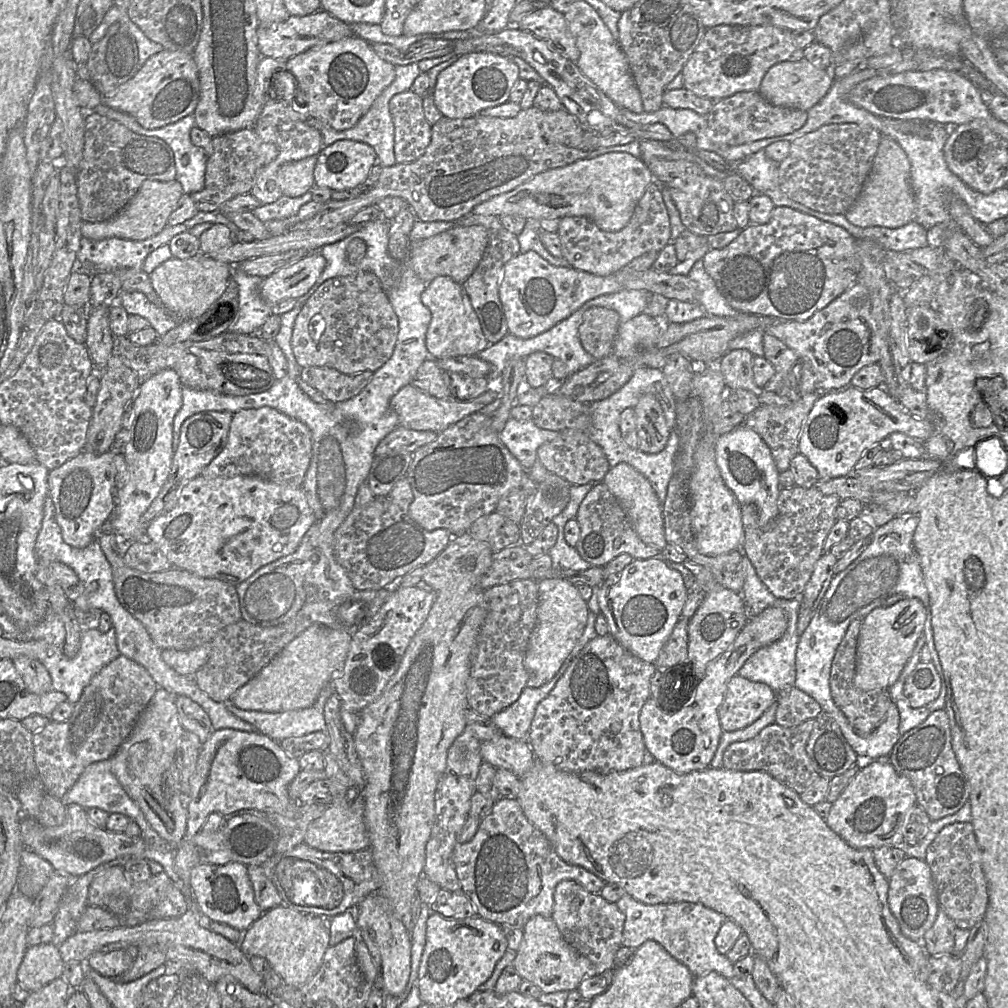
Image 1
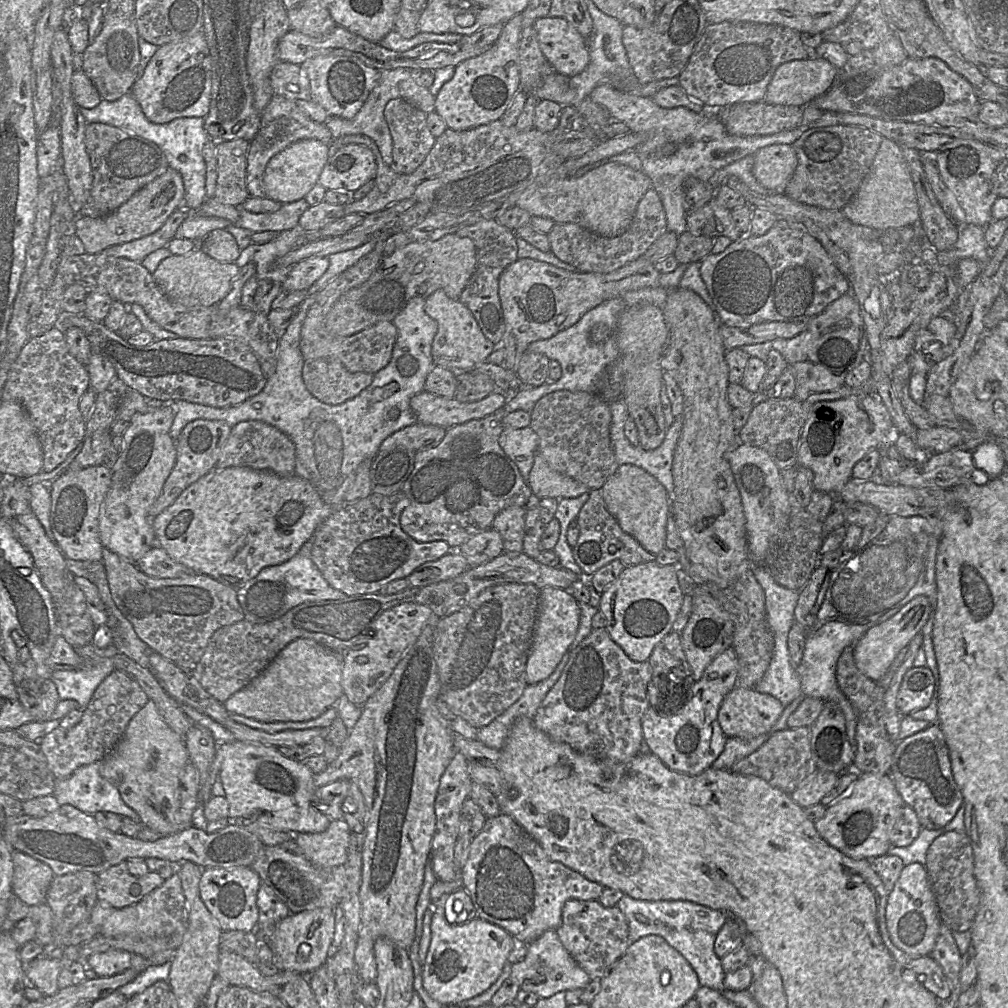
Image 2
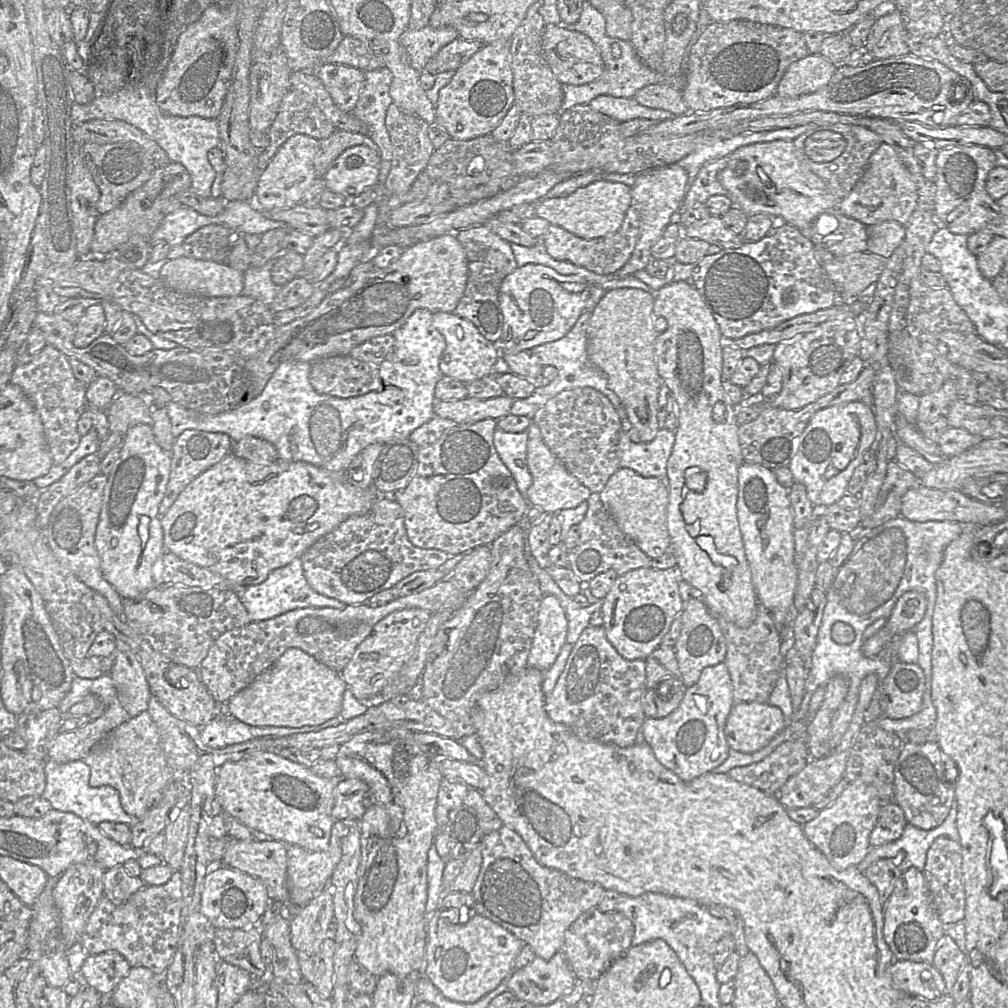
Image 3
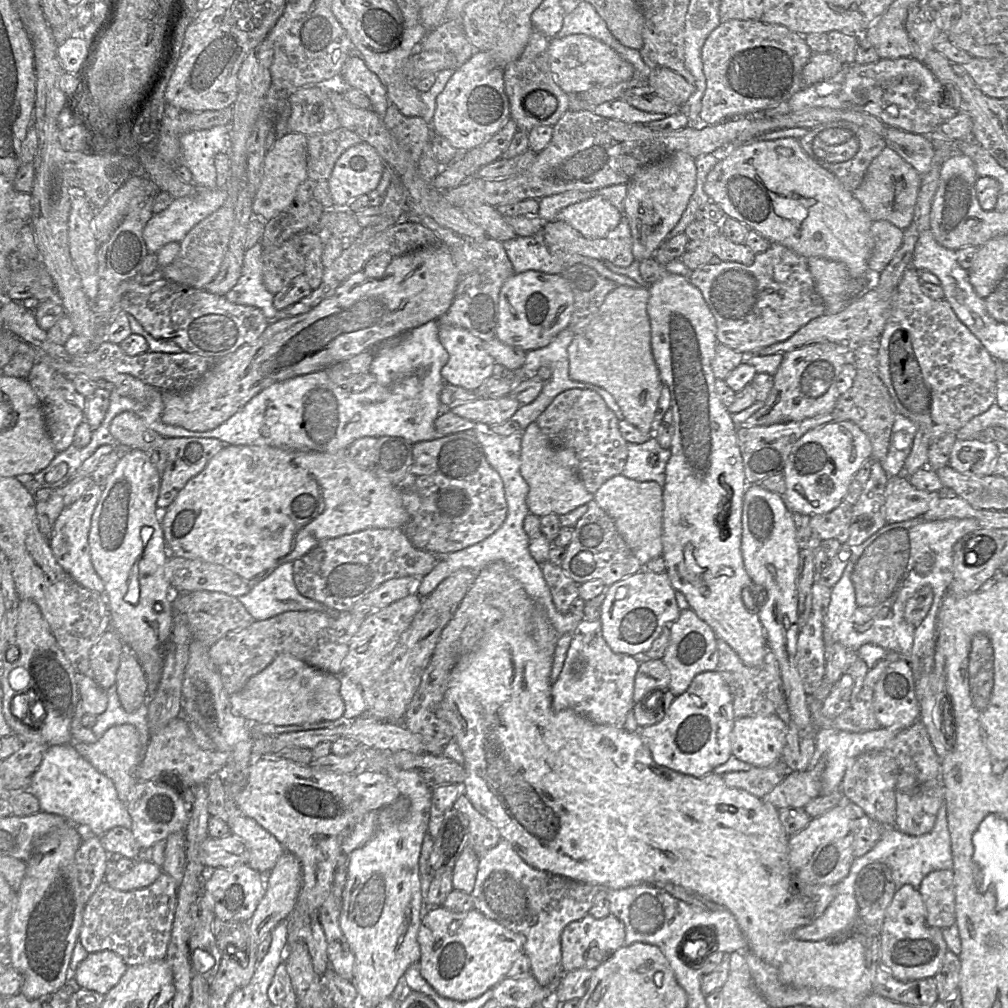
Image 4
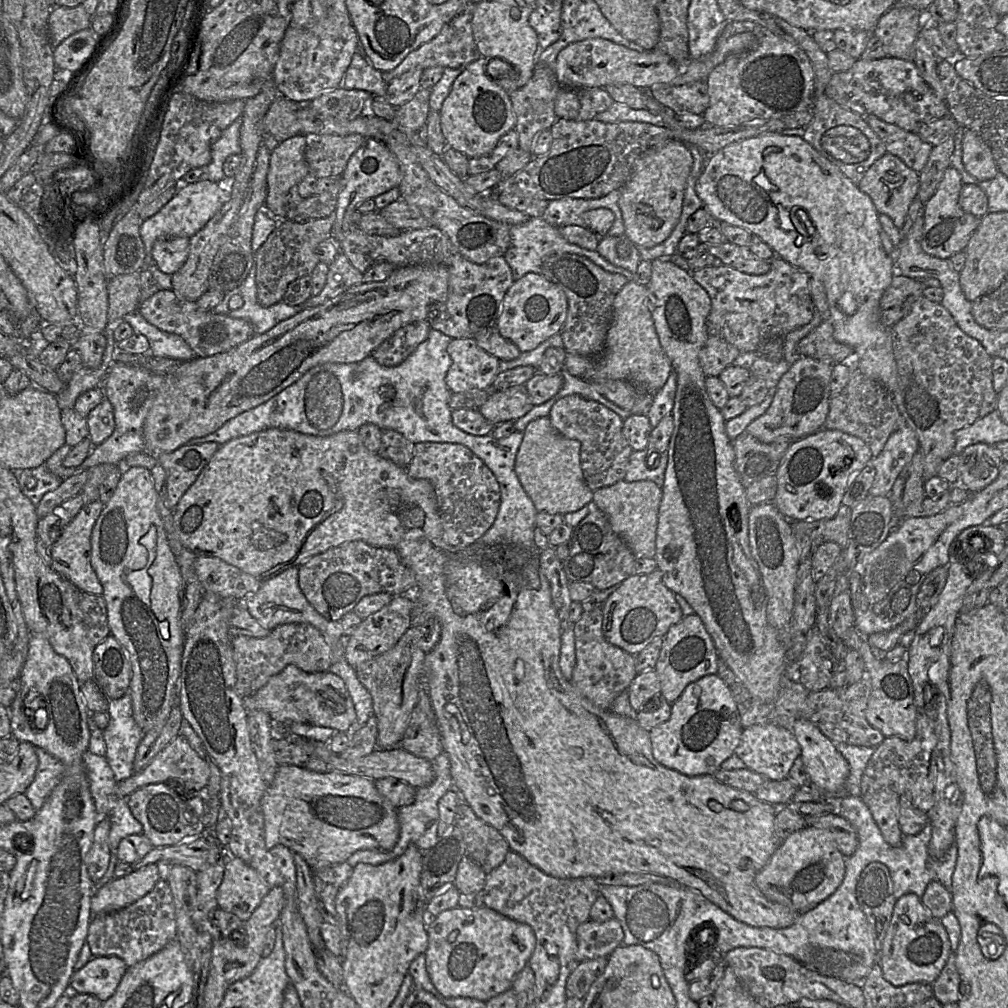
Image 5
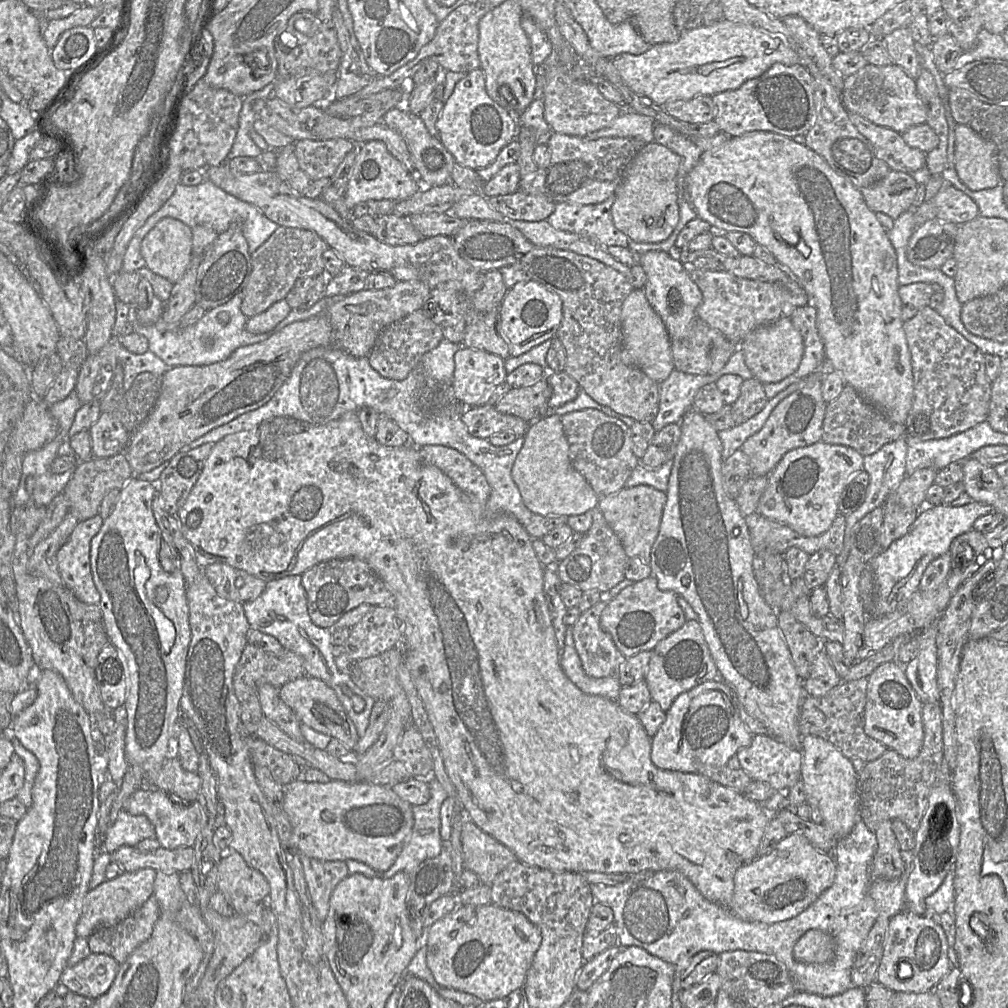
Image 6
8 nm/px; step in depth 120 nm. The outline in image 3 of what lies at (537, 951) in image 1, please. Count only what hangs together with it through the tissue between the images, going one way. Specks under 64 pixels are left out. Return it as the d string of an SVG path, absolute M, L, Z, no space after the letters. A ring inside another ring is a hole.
M558 952L549 960L536 956L528 965L514 970L508 977L507 990L518 1000L548 1005L561 999L577 981L563 952Z

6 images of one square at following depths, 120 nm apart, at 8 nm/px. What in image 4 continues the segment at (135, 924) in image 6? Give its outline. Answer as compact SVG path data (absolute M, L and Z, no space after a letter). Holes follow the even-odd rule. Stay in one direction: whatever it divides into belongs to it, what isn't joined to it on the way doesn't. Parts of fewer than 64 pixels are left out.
M163 873L150 886L137 889L137 890L132 890L132 891L120 891L112 887L106 881L103 882L95 891L95 893L91 896L91 898L86 904L84 915L83 915L83 924L80 929L80 934L79 934L79 939L82 945L85 947L88 953L94 953L94 952L99 952L99 951L104 951L104 950L113 951L116 954L120 955L128 966L142 965L142 964L146 964L152 961L166 959L168 946L171 941L172 930L173 930L173 925L174 925L175 915L176 915L176 910L177 910L177 905L178 905L178 887L179 887L179 884L175 881L174 878L172 878L167 873Z

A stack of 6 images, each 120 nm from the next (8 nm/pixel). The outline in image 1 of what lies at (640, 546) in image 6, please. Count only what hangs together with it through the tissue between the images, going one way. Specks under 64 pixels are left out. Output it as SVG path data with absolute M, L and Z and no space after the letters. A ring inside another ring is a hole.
M622 462L610 468L605 475L603 483L608 487L624 509L639 538L645 544L662 551L667 545L662 503L658 499L649 480L631 465Z

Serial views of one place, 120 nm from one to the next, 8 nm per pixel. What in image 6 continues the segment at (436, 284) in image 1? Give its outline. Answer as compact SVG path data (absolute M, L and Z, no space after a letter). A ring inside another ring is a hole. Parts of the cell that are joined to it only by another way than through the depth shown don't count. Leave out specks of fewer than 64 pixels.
M461 347L454 354L454 373L450 383L453 399L465 408L485 403L485 399L507 375L501 357L473 348Z

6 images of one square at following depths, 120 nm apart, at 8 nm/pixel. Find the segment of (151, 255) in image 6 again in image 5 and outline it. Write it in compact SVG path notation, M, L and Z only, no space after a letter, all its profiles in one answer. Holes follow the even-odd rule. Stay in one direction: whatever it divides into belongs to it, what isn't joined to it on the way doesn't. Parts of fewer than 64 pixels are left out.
M188 237L158 239L151 250L153 263L163 273L173 275L187 259L189 239Z

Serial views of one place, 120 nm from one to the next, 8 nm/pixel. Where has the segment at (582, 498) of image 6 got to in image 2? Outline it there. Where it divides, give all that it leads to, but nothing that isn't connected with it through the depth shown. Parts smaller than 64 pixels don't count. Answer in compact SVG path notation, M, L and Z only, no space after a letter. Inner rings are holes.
M538 452L529 473L528 486L538 499L576 498L590 491L584 484L552 469Z

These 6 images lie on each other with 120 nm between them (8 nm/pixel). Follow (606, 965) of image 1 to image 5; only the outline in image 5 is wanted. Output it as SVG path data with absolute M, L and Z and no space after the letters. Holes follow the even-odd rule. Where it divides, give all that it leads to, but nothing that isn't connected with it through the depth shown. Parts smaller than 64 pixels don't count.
M611 918L604 922L588 920L576 932L579 962L609 957L623 944L624 931L620 922Z

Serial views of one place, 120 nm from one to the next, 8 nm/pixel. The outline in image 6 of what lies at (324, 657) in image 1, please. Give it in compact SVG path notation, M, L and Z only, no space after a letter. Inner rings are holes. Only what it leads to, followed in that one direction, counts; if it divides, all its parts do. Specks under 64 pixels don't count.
M304 676L280 687L280 698L295 712L301 723L338 739L352 753L359 736L335 691L318 678Z

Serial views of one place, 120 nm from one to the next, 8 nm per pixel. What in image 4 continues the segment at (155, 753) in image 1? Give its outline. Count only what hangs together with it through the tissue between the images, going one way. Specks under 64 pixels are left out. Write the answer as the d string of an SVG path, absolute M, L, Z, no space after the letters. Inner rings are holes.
M131 724L112 726L97 742L92 744L79 743L73 744L73 746L99 772L113 781L119 799L126 804L132 788L138 782L136 770L142 760L144 752L137 729Z

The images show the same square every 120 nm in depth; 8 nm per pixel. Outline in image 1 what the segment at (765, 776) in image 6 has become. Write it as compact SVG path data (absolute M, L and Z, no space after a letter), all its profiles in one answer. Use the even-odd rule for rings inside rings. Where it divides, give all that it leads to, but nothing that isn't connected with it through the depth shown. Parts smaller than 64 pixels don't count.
M734 675L719 707L721 728L733 731L750 725L776 700L776 695L765 683Z

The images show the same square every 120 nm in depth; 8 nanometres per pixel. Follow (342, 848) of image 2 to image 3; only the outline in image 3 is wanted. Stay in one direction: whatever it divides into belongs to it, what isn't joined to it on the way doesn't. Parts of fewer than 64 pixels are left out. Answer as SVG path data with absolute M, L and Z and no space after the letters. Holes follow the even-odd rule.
M336 820L331 831L329 847L322 852L312 852L299 846L287 848L287 882L290 900L294 907L303 907L328 888L333 872L342 856L342 839L348 828L347 822Z

